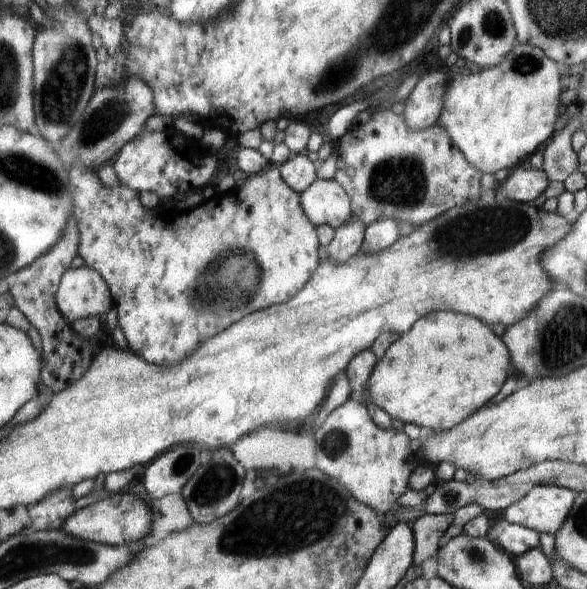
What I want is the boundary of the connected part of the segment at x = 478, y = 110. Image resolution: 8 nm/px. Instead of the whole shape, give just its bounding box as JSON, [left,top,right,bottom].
[438,43,560,173]

